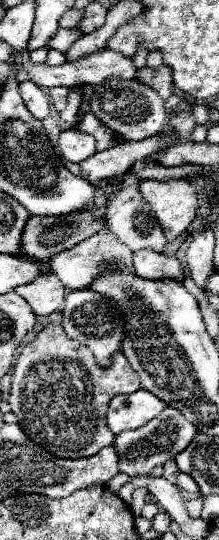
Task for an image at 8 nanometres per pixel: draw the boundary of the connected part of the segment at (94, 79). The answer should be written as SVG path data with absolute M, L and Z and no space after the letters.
M97 51L97 53L91 53L89 57L83 57L79 61L67 61L59 67L49 67L49 65L33 65L29 61L29 53L23 53L21 55L21 69L29 71L33 81L41 87L41 89L51 89L55 85L65 85L65 87L73 87L73 85L81 85L81 83L87 83L87 85L97 85L97 83L105 83L107 79L133 79L135 77L135 65L133 65L133 59L127 59L115 51Z

